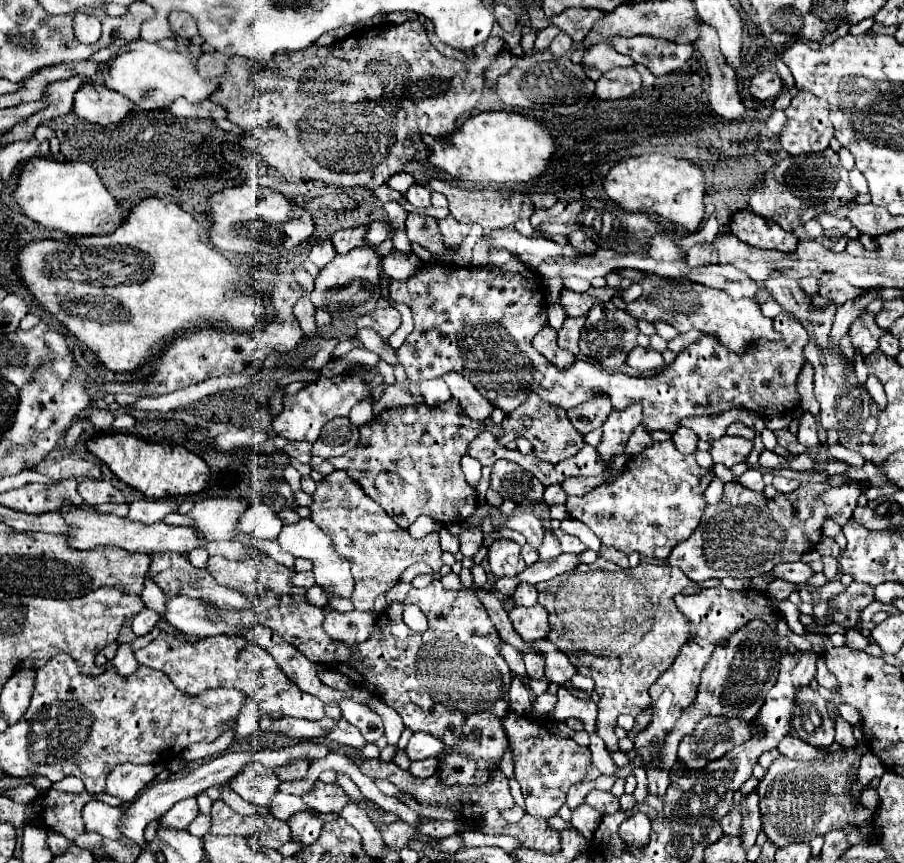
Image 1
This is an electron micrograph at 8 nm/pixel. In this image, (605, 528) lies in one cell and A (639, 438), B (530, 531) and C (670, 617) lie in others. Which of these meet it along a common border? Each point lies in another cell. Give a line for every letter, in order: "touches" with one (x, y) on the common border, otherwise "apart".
A: touches (643, 451)
B: apart
C: touches (654, 561)

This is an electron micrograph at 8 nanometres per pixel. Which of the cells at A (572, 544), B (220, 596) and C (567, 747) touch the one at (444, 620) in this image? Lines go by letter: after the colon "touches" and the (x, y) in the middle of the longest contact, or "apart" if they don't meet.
A: apart
B: touches (231, 588)
C: touches (504, 730)

